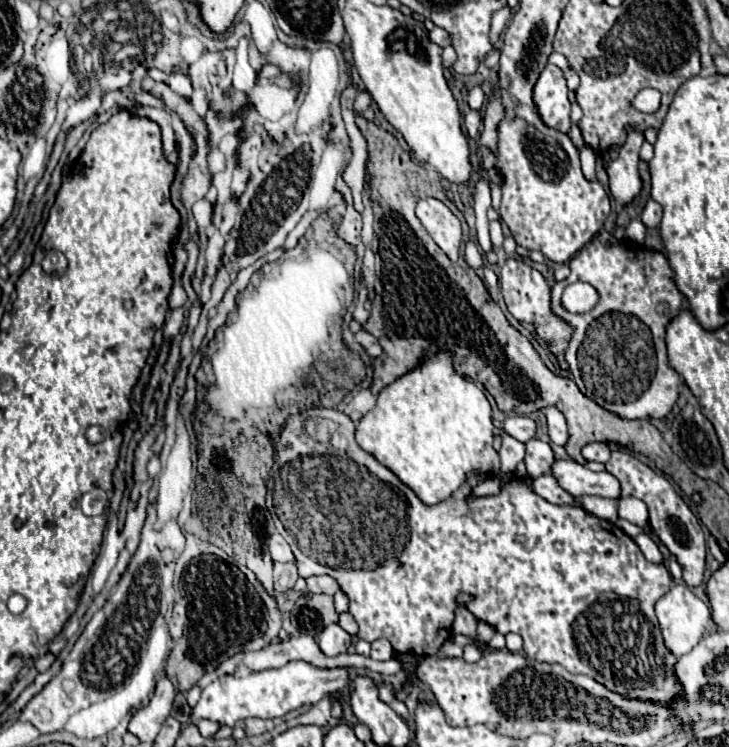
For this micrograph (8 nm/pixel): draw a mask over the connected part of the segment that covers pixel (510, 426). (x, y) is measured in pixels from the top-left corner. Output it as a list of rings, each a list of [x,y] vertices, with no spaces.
[[[512,415],[504,421],[504,431],[512,437],[516,437],[518,441],[526,443],[528,439],[536,437],[536,421],[526,417],[526,415]]]

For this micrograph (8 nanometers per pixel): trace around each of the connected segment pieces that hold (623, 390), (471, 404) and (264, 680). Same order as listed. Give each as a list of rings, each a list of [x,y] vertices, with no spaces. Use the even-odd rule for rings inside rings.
[[[602,231],[598,237],[594,237],[586,247],[582,247],[574,259],[570,261],[570,277],[566,283],[586,281],[594,285],[600,293],[600,303],[590,313],[570,313],[562,307],[562,301],[558,297],[558,289],[552,287],[552,311],[566,319],[574,327],[572,341],[566,349],[566,361],[570,363],[572,379],[576,381],[578,389],[590,397],[594,403],[604,407],[606,411],[622,417],[622,419],[662,419],[666,417],[676,399],[678,389],[682,383],[682,377],[668,365],[666,357],[666,325],[668,321],[680,311],[682,307],[682,293],[678,291],[674,283],[674,273],[668,263],[668,259],[662,253],[648,251],[640,245],[628,243],[628,241],[616,241],[614,235]],[[612,241],[612,247],[606,247],[606,243]]]
[[[438,351],[428,353],[410,373],[404,373],[378,393],[374,409],[368,411],[356,427],[356,443],[386,465],[426,505],[436,505],[448,499],[466,481],[470,471],[500,471],[500,457],[492,447],[492,429],[486,395],[472,381],[456,373],[450,351]]]
[[[290,661],[284,667],[254,671],[248,677],[216,679],[202,689],[202,697],[192,709],[192,721],[212,719],[220,725],[236,725],[238,721],[248,717],[276,719],[302,705],[314,705],[328,693],[338,693],[346,683],[346,669],[318,669],[306,661]]]

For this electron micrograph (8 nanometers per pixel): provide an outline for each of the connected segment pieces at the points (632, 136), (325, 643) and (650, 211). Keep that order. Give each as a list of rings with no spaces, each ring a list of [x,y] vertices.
[[[638,131],[628,133],[626,143],[620,149],[620,155],[608,165],[610,193],[620,205],[628,205],[642,189],[642,179],[638,175],[638,151],[644,143],[644,135]]]
[[[328,625],[322,633],[320,633],[320,649],[326,653],[326,655],[338,655],[338,653],[346,653],[348,647],[352,643],[352,637],[338,625]]]
[[[650,199],[650,201],[646,203],[640,219],[642,219],[642,223],[644,223],[646,227],[658,227],[658,225],[660,225],[660,219],[662,219],[662,207],[660,207],[654,199]]]

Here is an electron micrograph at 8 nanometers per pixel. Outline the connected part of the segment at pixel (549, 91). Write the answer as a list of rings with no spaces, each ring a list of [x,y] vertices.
[[[552,63],[546,65],[534,85],[534,105],[544,125],[550,125],[550,129],[558,129],[560,133],[570,131],[572,121],[566,79],[562,69]]]

